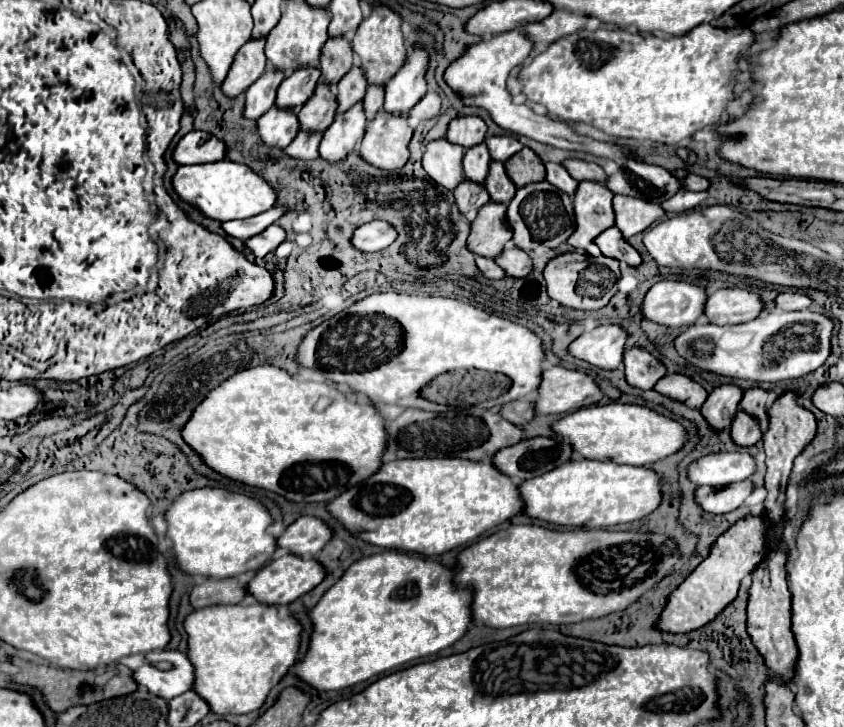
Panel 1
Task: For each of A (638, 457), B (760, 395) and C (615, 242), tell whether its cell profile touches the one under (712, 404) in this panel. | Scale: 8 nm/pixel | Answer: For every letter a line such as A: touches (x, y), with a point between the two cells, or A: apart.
A: apart
B: touches (740, 400)
C: apart

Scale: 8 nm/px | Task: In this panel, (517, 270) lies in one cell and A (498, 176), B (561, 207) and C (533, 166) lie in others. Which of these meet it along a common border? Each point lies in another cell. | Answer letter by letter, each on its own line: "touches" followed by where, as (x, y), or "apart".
A: apart
B: touches (522, 248)
C: apart

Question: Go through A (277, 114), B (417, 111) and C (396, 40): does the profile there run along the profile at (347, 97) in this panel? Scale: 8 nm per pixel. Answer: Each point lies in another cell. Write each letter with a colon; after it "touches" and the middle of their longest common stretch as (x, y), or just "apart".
A: apart
B: apart
C: touches (363, 73)

